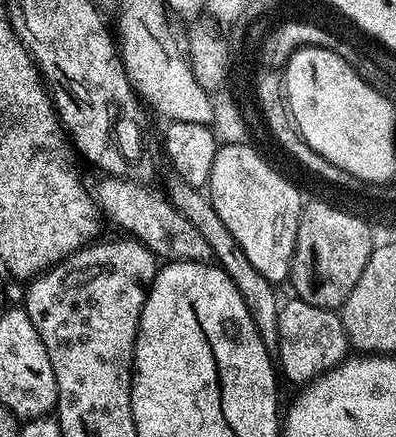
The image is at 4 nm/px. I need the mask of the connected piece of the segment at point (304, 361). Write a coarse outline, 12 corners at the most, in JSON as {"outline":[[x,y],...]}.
{"outline":[[279,309],[281,367],[307,385],[348,358],[342,318]]}

